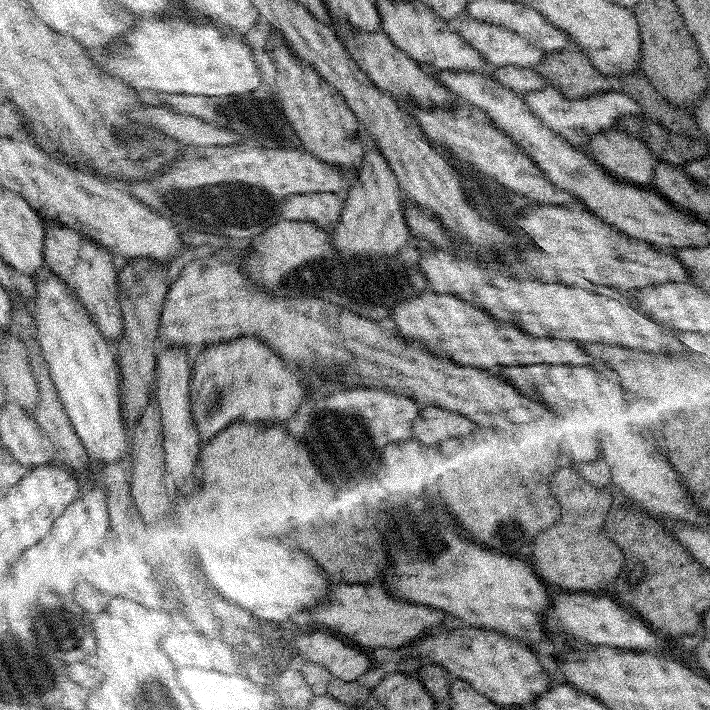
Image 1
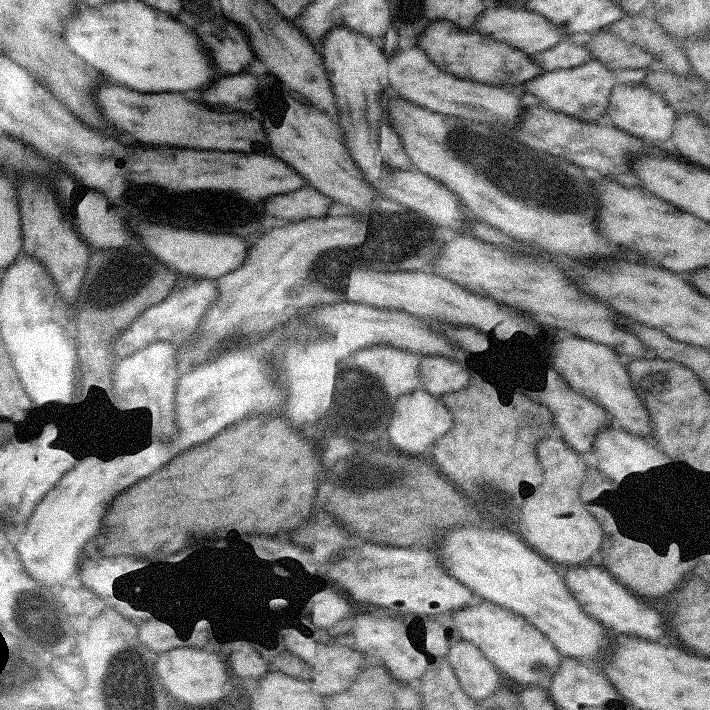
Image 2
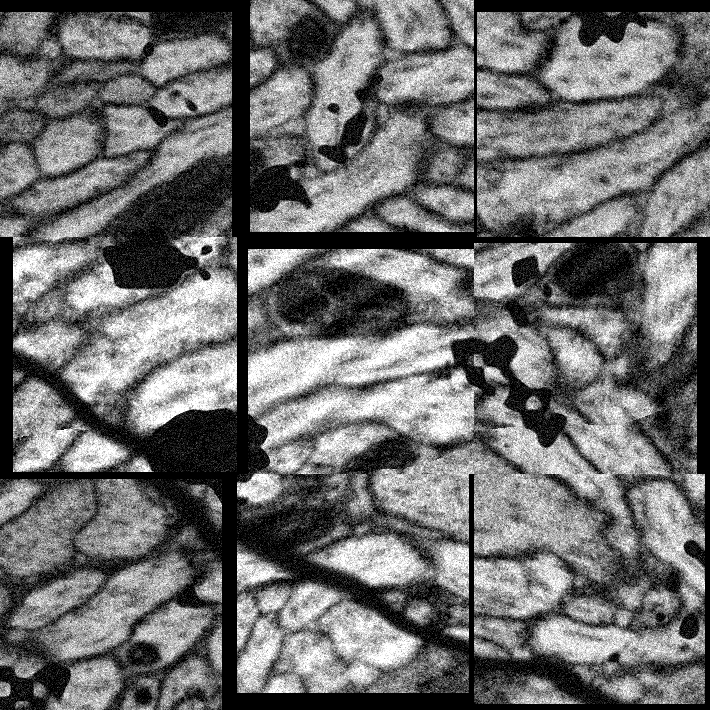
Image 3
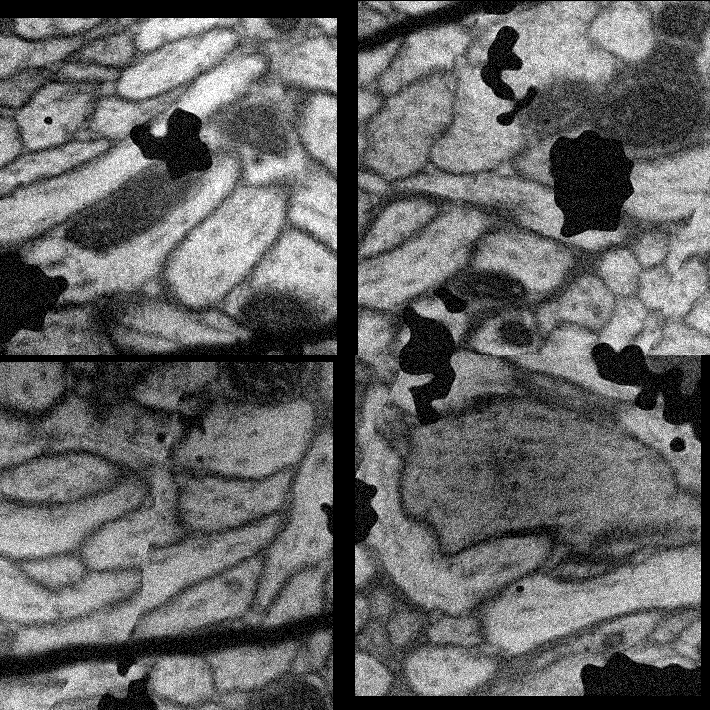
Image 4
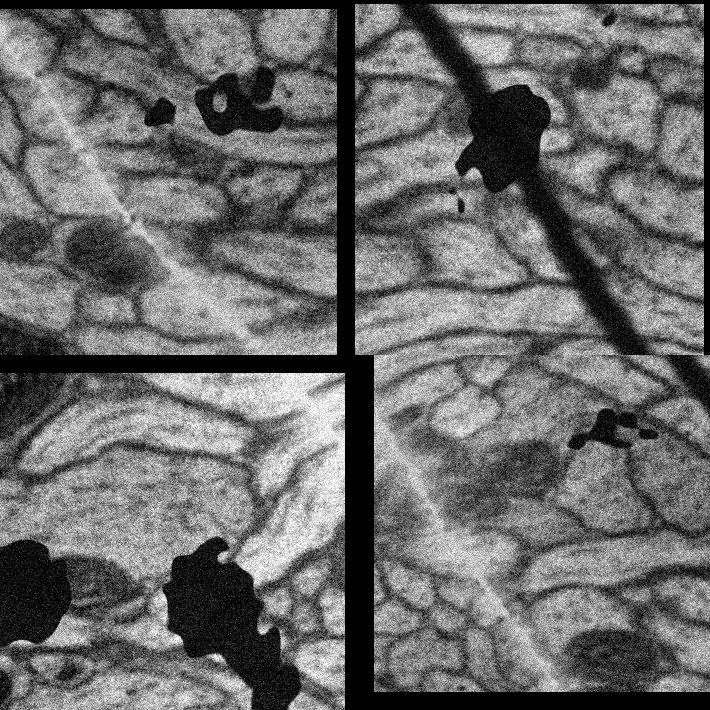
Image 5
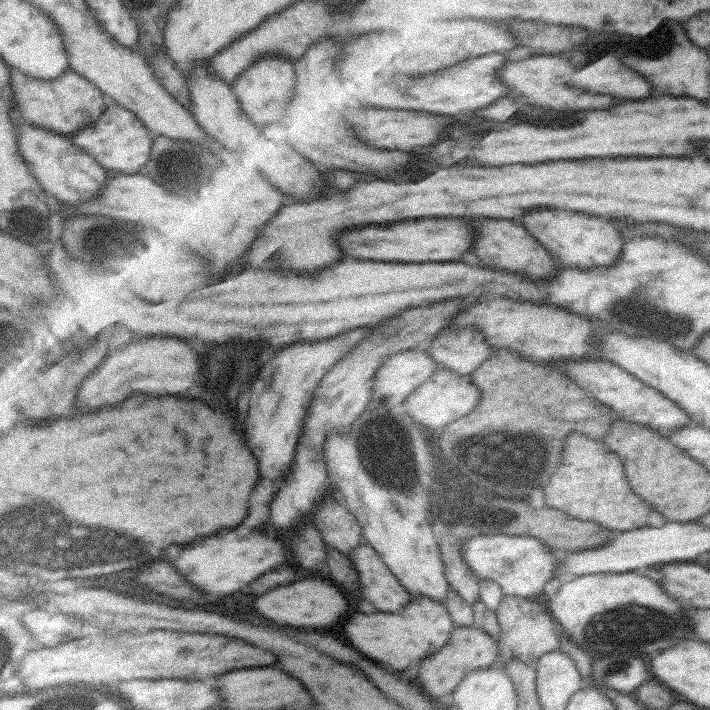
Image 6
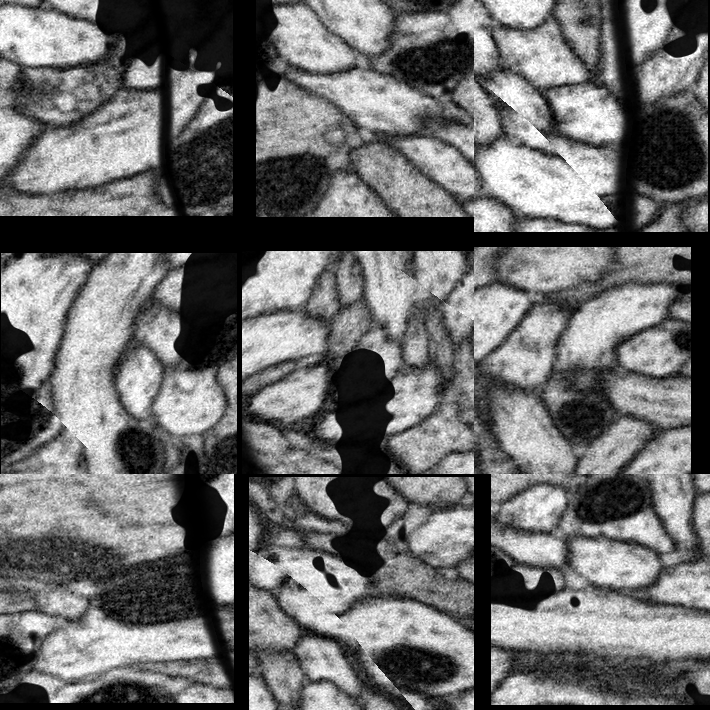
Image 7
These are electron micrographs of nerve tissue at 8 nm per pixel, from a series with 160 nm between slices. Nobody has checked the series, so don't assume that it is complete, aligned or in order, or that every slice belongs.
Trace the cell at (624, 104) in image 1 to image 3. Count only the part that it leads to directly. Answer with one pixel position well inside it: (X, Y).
(130, 129)

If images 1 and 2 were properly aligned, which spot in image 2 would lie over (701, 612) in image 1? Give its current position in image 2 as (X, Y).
(675, 589)

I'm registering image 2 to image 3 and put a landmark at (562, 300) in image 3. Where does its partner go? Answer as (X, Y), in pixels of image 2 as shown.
(156, 295)

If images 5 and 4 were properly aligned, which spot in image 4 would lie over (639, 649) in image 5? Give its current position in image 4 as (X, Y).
(437, 276)

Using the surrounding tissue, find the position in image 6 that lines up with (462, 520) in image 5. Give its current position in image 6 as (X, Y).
(461, 530)

